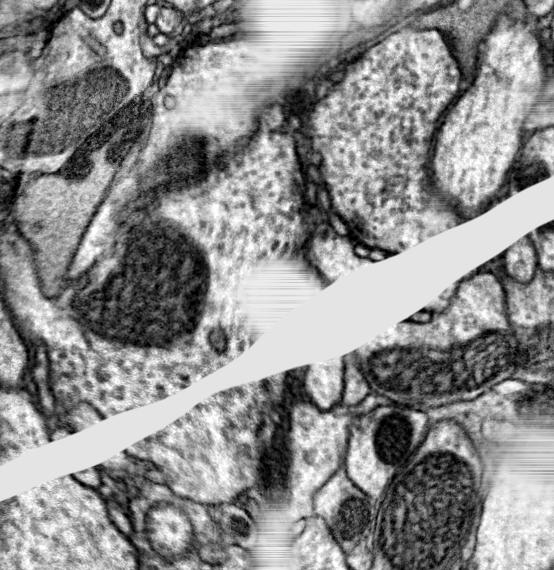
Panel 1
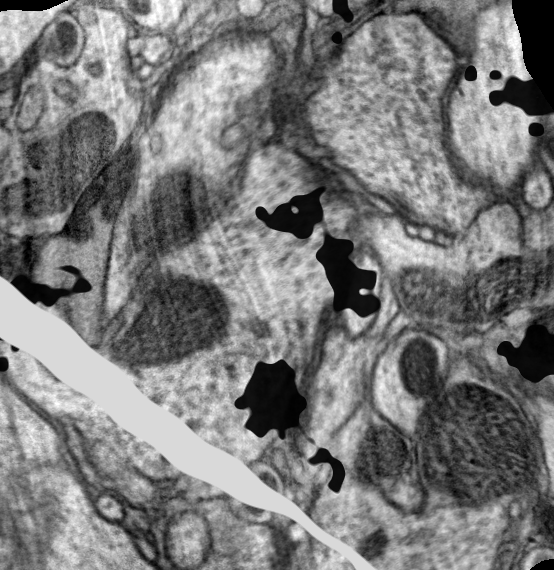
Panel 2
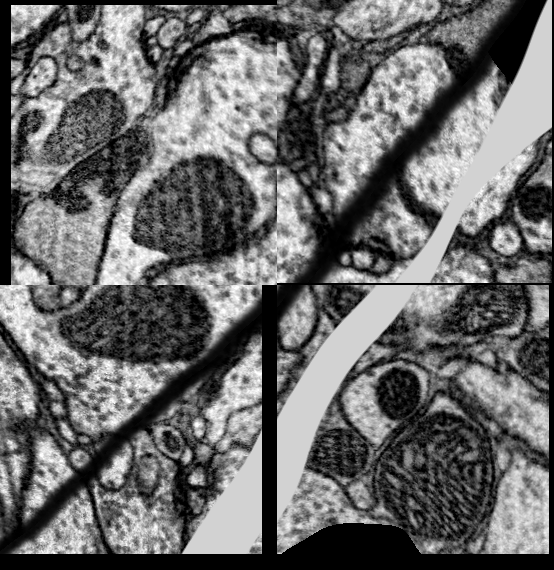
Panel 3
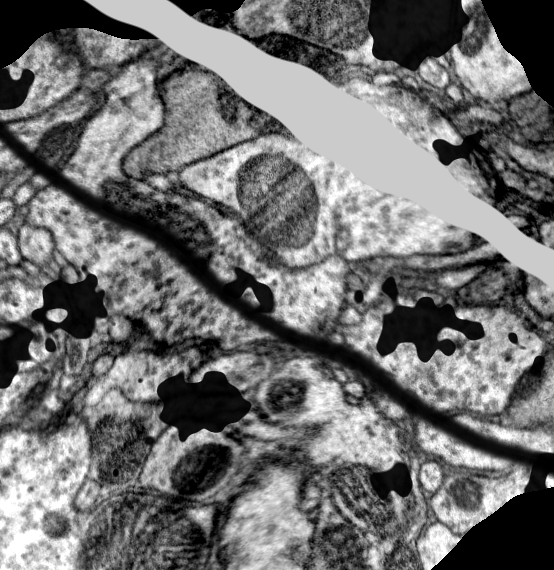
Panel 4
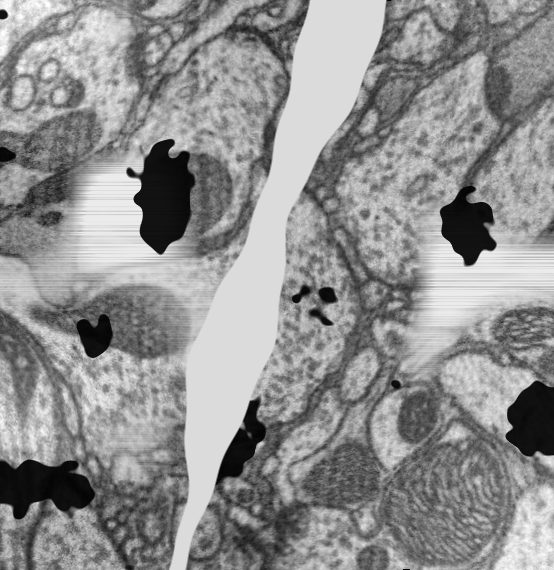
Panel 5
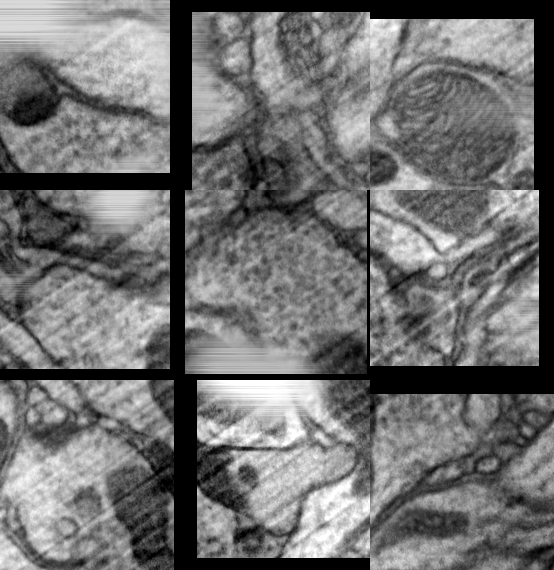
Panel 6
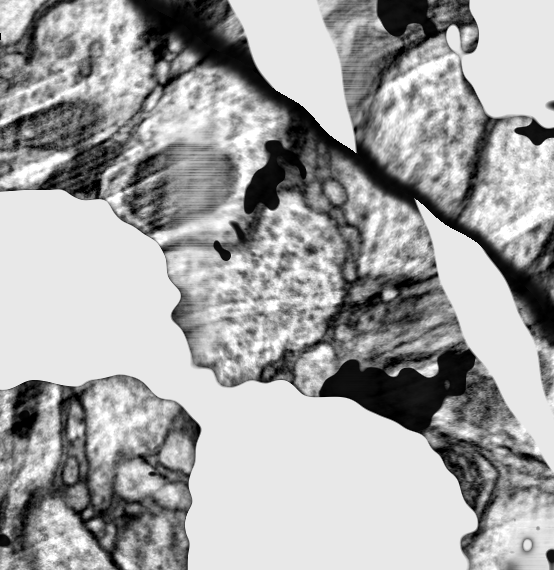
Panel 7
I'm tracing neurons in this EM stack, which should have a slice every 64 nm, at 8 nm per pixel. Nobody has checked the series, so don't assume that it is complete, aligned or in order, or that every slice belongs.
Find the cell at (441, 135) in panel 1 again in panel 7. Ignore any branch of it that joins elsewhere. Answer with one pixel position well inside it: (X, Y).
(526, 187)

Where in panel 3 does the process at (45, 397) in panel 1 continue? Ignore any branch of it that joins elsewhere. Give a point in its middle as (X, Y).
(66, 431)

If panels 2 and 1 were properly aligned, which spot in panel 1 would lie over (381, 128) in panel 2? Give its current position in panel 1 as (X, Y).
(371, 145)

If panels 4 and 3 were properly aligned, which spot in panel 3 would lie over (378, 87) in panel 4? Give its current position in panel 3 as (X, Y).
(167, 105)

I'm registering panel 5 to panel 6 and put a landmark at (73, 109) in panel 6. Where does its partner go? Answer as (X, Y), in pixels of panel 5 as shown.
(484, 138)

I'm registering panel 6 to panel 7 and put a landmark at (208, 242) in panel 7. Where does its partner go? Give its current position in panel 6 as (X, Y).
(259, 342)

